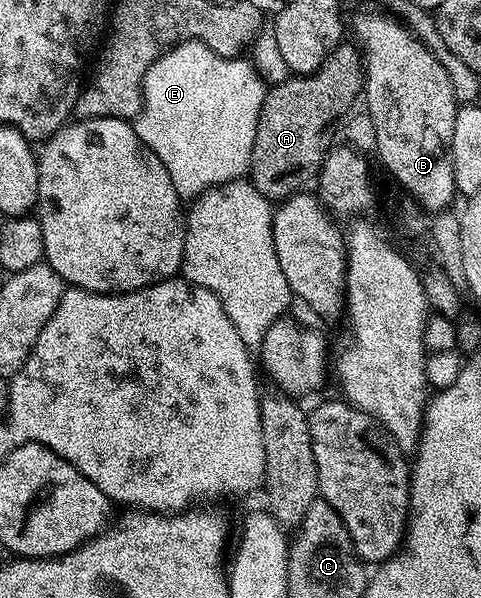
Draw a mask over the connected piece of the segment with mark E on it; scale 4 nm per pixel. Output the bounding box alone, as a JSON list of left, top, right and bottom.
[134,40,266,202]

